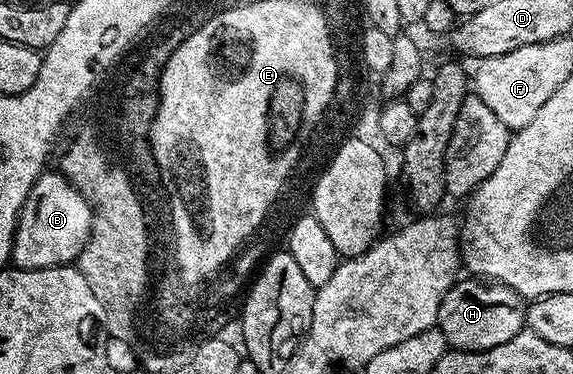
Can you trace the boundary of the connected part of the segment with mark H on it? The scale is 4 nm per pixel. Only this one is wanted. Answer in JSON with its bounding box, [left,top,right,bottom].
[436,276,526,350]

